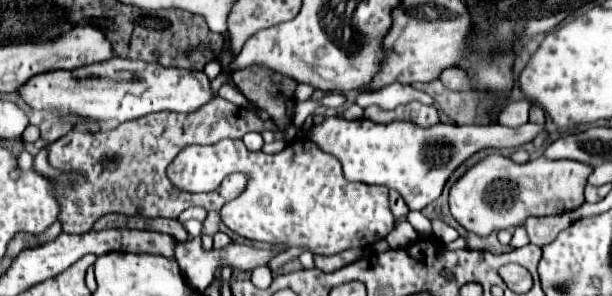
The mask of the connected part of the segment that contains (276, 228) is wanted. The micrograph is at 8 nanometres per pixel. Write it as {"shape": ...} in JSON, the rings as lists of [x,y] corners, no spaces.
{"shape":[[[306,136],[288,142],[288,146],[282,152],[272,156],[264,152],[250,152],[242,140],[220,140],[212,146],[190,146],[184,148],[176,156],[174,164],[168,168],[170,180],[186,192],[214,192],[222,184],[222,180],[234,172],[246,174],[248,184],[238,198],[222,206],[220,216],[230,230],[248,240],[266,242],[272,246],[282,242],[290,246],[308,246],[312,254],[332,256],[348,248],[372,246],[374,242],[382,240],[396,224],[396,218],[390,212],[388,188],[346,180],[340,162],[334,160],[334,156],[322,152],[318,144]]]}

